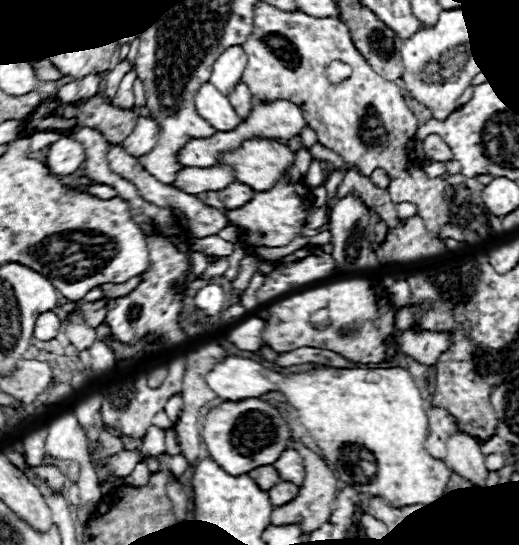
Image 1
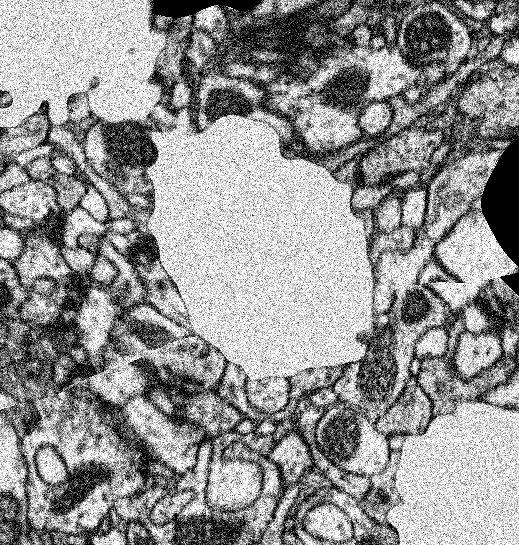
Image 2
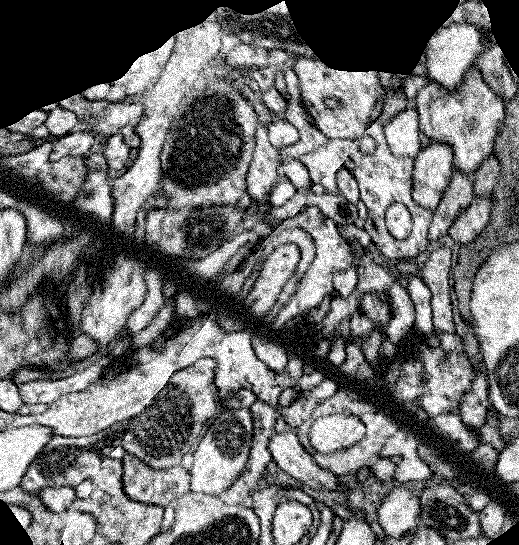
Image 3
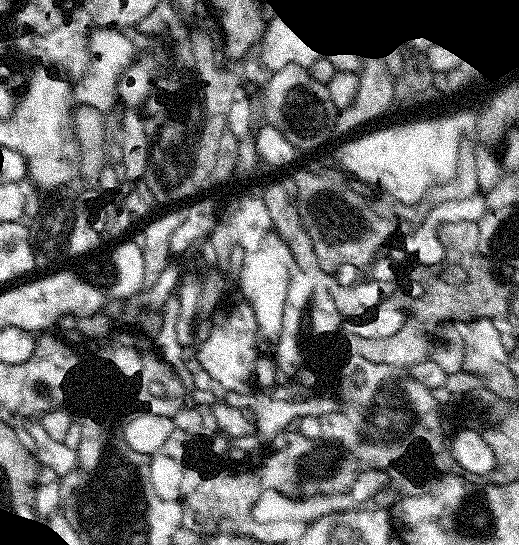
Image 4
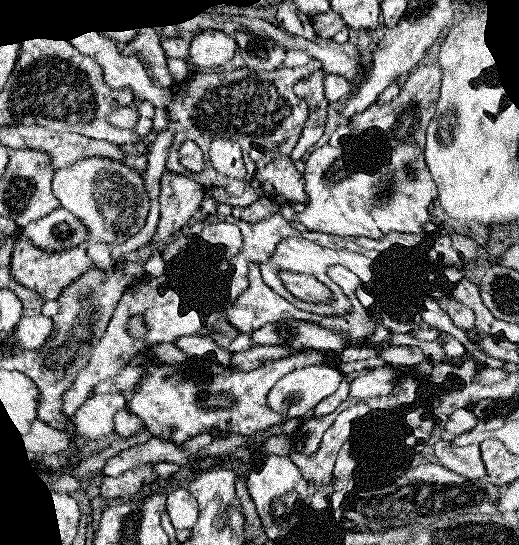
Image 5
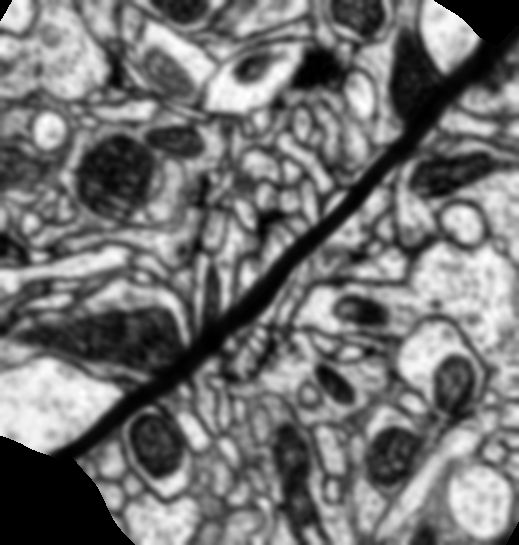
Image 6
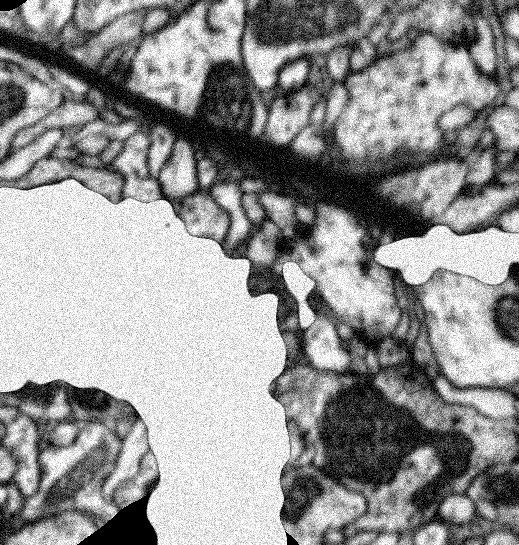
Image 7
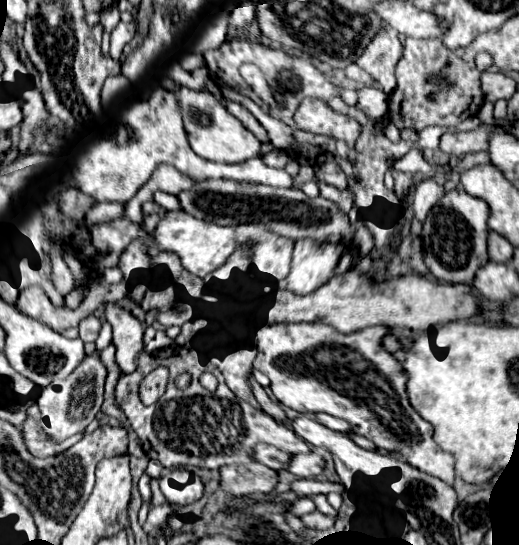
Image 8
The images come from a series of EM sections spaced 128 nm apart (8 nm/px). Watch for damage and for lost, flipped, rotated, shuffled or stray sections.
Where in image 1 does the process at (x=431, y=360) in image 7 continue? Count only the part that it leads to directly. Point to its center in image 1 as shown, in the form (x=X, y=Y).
(x=306, y=355)

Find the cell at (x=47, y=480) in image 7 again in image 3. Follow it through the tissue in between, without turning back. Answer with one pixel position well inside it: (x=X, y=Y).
(x=223, y=454)

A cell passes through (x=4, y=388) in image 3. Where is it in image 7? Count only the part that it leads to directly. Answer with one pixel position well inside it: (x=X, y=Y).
(x=145, y=192)

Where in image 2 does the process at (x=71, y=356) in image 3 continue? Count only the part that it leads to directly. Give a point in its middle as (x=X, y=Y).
(x=362, y=197)

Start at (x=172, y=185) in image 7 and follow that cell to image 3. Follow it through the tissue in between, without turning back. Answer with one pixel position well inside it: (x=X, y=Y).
(x=288, y=451)

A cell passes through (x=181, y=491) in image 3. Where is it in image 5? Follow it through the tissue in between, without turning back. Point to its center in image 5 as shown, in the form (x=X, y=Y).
(x=52, y=273)

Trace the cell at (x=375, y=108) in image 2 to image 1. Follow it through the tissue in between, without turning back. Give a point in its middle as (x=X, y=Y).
(x=66, y=156)

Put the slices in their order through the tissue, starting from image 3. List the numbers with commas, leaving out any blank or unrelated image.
3, 2, 5, 8, 6, 4, 1, 7

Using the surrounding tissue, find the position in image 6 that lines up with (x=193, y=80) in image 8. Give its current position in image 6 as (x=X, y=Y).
(x=365, y=324)

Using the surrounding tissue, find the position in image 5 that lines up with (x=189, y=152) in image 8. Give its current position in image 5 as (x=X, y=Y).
(x=269, y=381)

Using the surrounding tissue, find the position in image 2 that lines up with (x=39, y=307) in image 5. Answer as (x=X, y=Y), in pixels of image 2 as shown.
(x=416, y=366)

